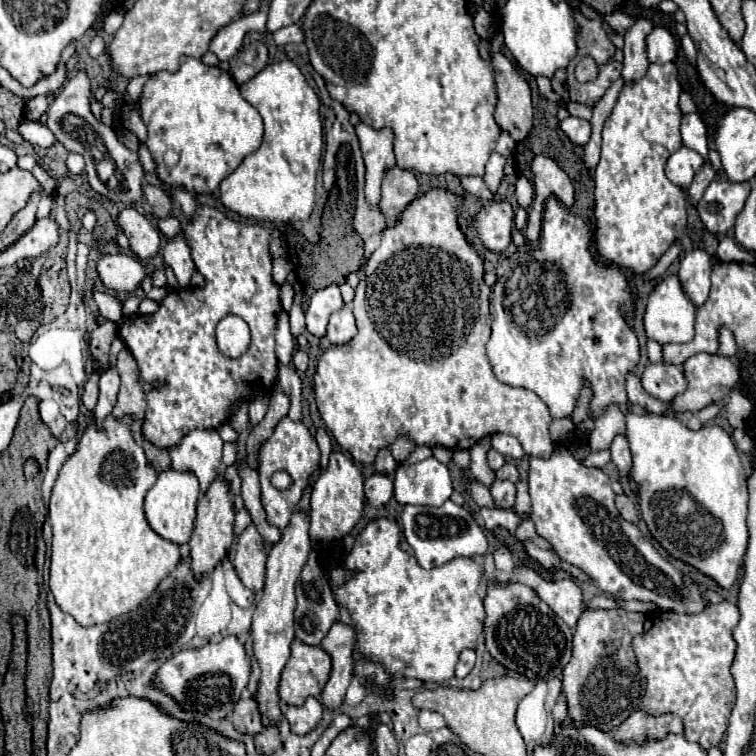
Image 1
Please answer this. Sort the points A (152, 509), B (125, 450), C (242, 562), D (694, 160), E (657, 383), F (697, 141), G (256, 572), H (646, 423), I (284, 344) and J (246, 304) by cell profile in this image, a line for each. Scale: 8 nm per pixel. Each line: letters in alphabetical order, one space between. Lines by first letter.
A
B
C G
D
E
F
H
I
J

